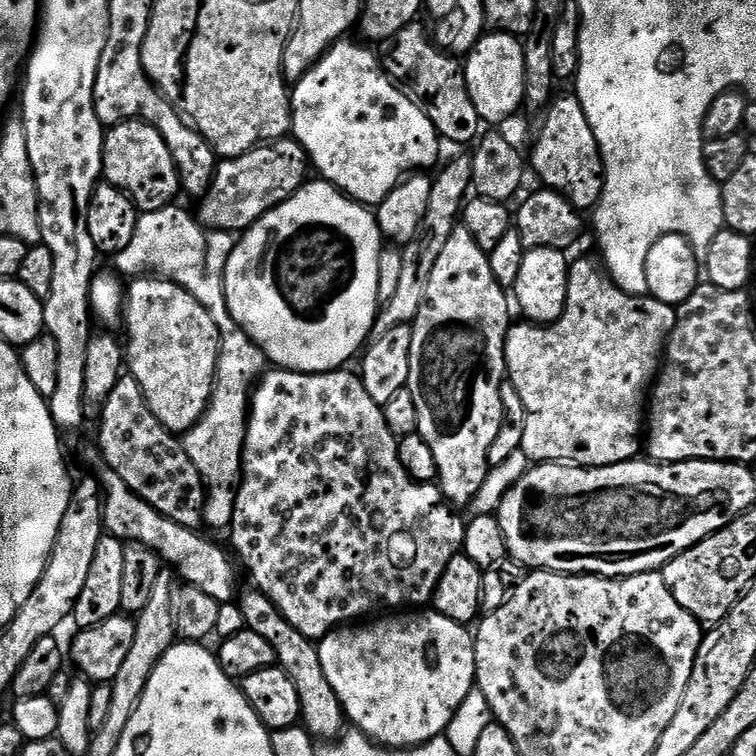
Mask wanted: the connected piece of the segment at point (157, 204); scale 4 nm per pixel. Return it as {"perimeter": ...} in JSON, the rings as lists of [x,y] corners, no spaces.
{"perimeter":[[[124,120],[120,124],[113,124],[107,129],[104,138],[104,174],[103,179],[116,188],[121,188],[127,196],[131,196],[137,213],[143,214],[162,210],[173,203],[177,195],[181,195],[180,171],[176,169],[174,158],[170,154],[170,146],[158,134],[154,126],[144,120]]]}

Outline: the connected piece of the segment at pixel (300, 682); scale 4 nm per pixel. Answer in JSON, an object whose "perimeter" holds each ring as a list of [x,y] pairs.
{"perimeter":[[[249,590],[248,593],[239,597],[238,603],[242,610],[245,629],[254,634],[262,634],[270,646],[274,646],[276,664],[286,674],[290,674],[290,682],[294,682],[294,687],[298,689],[298,702],[300,703],[300,720],[303,727],[308,729],[308,733],[320,742],[331,742],[341,735],[346,728],[346,717],[344,708],[338,702],[338,694],[334,694],[334,686],[326,679],[326,673],[322,670],[322,658],[319,647],[313,641],[307,640],[266,598],[266,594]]]}

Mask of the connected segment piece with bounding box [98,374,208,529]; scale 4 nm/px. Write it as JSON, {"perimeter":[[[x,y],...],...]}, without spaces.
{"perimeter":[[[131,374],[121,375],[118,386],[110,390],[110,399],[101,410],[98,423],[98,447],[105,464],[114,470],[114,474],[118,474],[118,478],[122,478],[122,482],[126,482],[126,486],[130,486],[130,490],[134,490],[134,494],[141,496],[147,504],[154,506],[154,510],[158,510],[158,514],[170,518],[178,526],[199,529],[205,523],[204,510],[208,494],[204,487],[204,479],[198,474],[198,466],[190,462],[190,454],[186,454],[183,439],[177,433],[166,430],[166,426],[162,426],[158,418],[154,418],[154,410],[150,410],[142,394],[142,386],[138,386]]]}

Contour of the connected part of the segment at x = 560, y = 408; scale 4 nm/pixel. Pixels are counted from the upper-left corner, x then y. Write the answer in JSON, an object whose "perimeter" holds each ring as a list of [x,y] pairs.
{"perimeter":[[[584,256],[581,260],[573,259],[568,269],[568,293],[566,294],[566,310],[562,314],[562,318],[558,318],[553,324],[534,324],[531,322],[519,322],[520,324],[513,323],[508,329],[508,337],[506,338],[506,362],[508,363],[507,379],[510,381],[511,391],[518,394],[518,398],[522,398],[522,406],[524,407],[524,433],[522,434],[522,446],[520,451],[525,452],[529,461],[532,462],[563,462],[565,464],[578,464],[582,468],[601,468],[602,466],[614,466],[621,464],[627,460],[635,460],[641,455],[642,452],[642,425],[646,420],[646,399],[644,395],[649,395],[650,389],[653,387],[654,381],[657,379],[658,373],[662,367],[662,357],[666,351],[668,337],[671,336],[674,326],[676,325],[676,308],[667,305],[666,302],[660,302],[652,295],[647,296],[631,296],[626,294],[622,289],[616,287],[612,283],[605,265],[599,259],[591,260],[590,257]]]}

